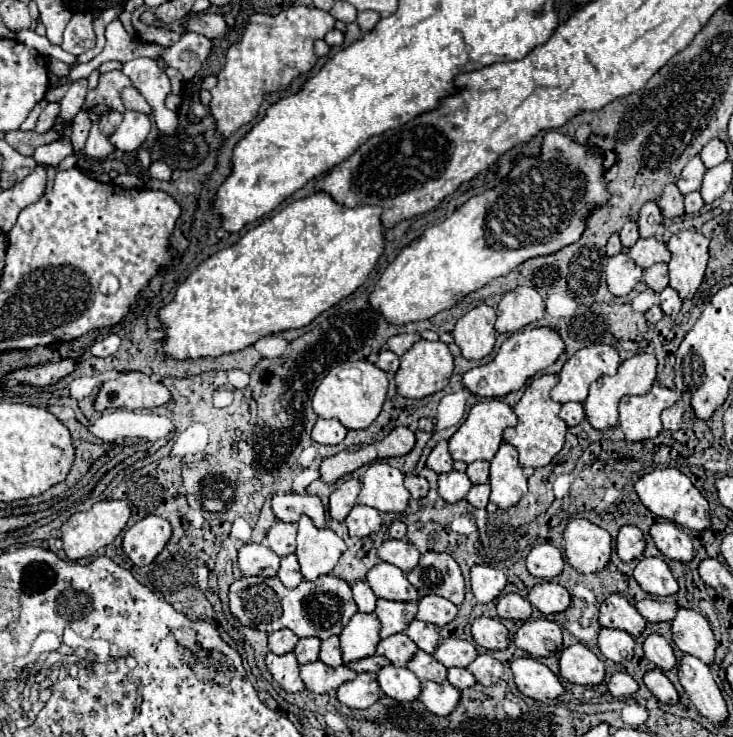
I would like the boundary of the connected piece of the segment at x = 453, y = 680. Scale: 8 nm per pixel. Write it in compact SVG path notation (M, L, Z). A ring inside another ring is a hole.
M448 668L448 682L458 690L466 690L476 684L476 678L466 668Z

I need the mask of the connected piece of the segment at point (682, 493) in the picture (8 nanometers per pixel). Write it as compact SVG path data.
M656 468L642 478L636 480L634 484L636 494L640 496L642 504L656 516L672 520L676 524L682 524L690 530L704 530L710 526L710 506L706 498L694 488L688 476L684 476L678 468Z

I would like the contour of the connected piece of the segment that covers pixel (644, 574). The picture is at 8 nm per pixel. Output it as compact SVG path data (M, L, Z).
M640 558L634 568L634 578L642 590L652 596L670 596L678 592L678 582L662 558Z

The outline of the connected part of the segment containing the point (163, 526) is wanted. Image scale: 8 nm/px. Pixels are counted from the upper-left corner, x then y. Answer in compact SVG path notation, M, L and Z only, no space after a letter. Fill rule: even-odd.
M146 516L126 530L122 548L136 566L150 564L172 536L170 522L160 516Z

